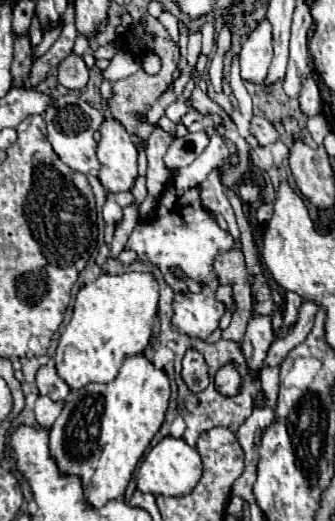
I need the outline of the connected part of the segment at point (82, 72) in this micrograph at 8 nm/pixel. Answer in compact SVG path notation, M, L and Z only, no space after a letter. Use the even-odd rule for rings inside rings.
M70 53L62 63L60 63L60 73L58 81L68 87L68 89L80 89L88 83L88 67L80 57Z

